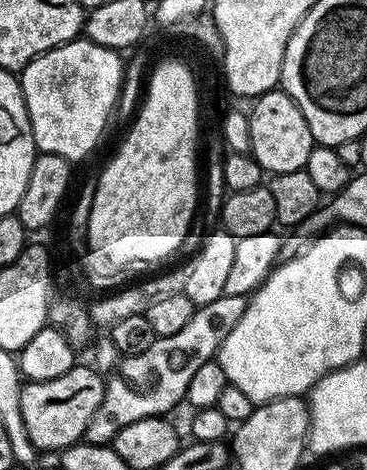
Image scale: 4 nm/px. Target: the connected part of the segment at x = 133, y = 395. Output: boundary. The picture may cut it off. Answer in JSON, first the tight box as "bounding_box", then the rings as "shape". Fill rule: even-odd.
{"bounding_box":[84,295,247,444],"shape":[[[221,295],[219,301],[203,305],[194,310],[191,321],[183,325],[179,333],[171,337],[158,337],[151,349],[143,353],[124,356],[115,370],[105,379],[103,401],[91,417],[85,430],[84,442],[112,444],[115,433],[131,421],[143,421],[143,417],[164,416],[178,402],[184,400],[191,376],[199,370],[199,365],[210,362],[221,350],[223,341],[231,329],[243,317],[247,299],[243,295]]]}

